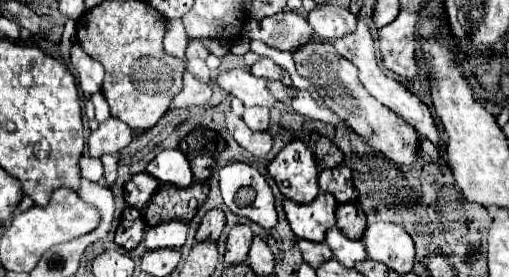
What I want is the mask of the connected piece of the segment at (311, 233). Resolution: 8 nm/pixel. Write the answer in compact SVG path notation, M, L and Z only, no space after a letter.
M319 192L317 198L309 204L297 204L291 200L283 202L287 220L297 238L323 242L325 232L335 226L335 206L337 200L329 196L329 192Z

